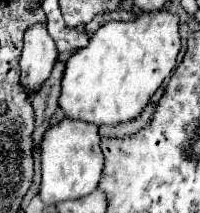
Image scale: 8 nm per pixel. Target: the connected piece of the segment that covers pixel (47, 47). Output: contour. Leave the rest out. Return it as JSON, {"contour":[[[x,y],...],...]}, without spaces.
{"contour":[[[45,22],[33,24],[25,32],[25,46],[21,52],[21,84],[27,92],[39,90],[39,86],[49,78],[51,68],[57,60],[57,48],[47,32]]]}

